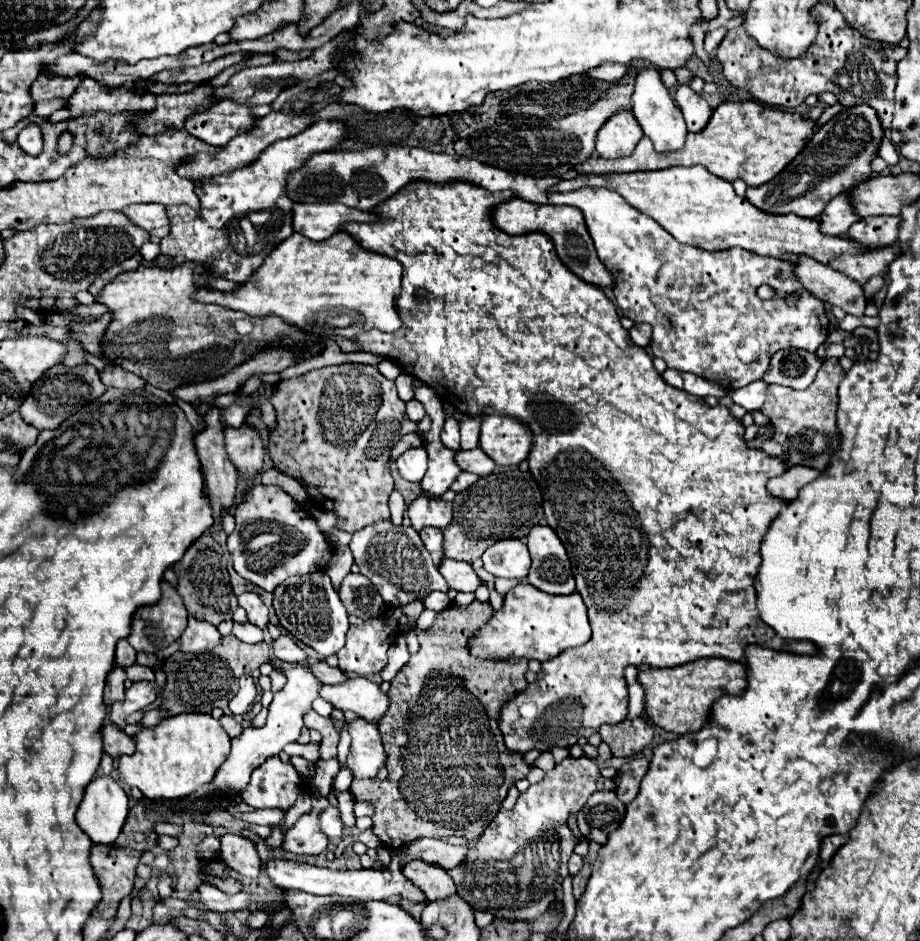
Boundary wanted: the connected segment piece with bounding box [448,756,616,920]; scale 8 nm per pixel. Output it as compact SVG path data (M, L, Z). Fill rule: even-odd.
M568 756L562 764L556 764L556 768L550 770L540 784L534 784L526 792L520 794L512 810L500 810L496 818L486 826L480 840L470 848L470 852L466 854L466 860L462 860L458 868L448 870L448 874L452 876L458 888L458 896L462 896L462 900L466 900L474 910L490 912L494 920L540 918L548 910L550 902L560 896L562 882L568 876L568 858L572 856L576 844L580 842L568 828L568 816L572 812L580 812L588 796L592 796L594 792L614 790L614 788L616 784L612 780L606 780L600 774L598 764L586 756L582 758Z

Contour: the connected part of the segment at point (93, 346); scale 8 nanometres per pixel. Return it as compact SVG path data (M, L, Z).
M102 314L98 320L94 322L76 322L76 324L70 324L70 332L72 332L72 340L80 342L82 348L90 354L96 354L98 358L102 358L102 352L100 352L100 338L106 330L106 326L110 324L110 314Z

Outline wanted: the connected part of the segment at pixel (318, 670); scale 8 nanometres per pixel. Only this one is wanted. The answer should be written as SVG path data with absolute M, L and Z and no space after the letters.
M316 662L316 664L310 664L308 668L322 684L338 684L346 680L346 674L340 668L330 668L326 662Z

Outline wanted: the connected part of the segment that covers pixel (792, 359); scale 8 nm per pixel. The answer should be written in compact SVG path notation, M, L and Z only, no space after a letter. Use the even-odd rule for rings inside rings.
M788 348L782 352L774 352L770 358L770 368L762 380L766 384L780 384L794 390L808 388L820 370L822 362L816 360L816 354L802 352L798 348Z

